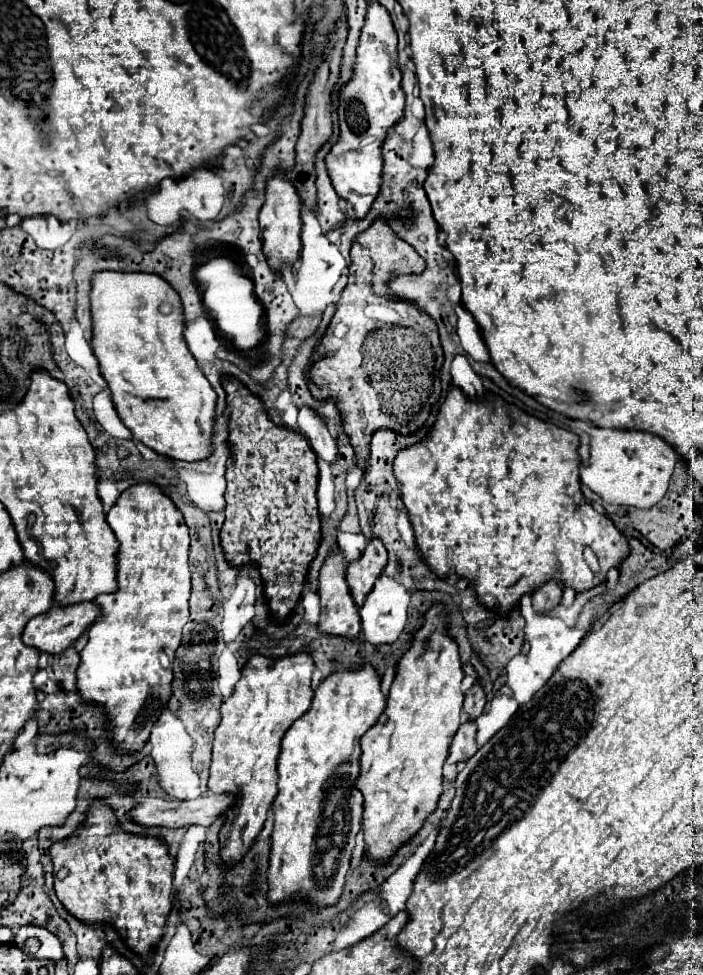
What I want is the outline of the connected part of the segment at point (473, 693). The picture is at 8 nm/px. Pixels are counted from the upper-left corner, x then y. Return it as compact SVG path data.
M475 683L467 693L465 693L465 701L463 701L463 709L467 713L469 719L475 719L485 705L485 691L479 683Z

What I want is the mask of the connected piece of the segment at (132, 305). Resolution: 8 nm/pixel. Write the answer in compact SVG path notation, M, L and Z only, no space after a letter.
M93 273L91 281L91 319L93 319L93 353L99 359L101 375L111 391L117 415L133 433L133 439L151 447L159 455L181 461L199 461L209 455L215 391L201 373L197 359L189 353L183 339L183 307L173 287L155 273Z

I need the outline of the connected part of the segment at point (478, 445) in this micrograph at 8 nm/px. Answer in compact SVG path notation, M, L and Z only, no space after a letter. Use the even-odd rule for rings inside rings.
M449 385L433 431L423 441L403 447L393 463L395 477L403 485L401 499L407 507L417 547L431 571L447 577L449 569L455 569L459 577L469 577L479 601L501 613L511 611L523 593L549 579L557 579L575 591L585 591L605 581L609 567L619 567L627 557L629 545L613 521L587 503L579 483L577 449L579 437L575 433L527 415L491 393L483 399L471 399L459 387ZM585 545L593 547L599 557L597 573L581 557Z

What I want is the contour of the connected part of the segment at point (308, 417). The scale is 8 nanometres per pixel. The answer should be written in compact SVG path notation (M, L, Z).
M305 405L299 409L297 423L299 423L299 431L305 433L305 437L309 439L311 449L319 457L323 457L327 463L333 463L337 457L337 447L335 447L335 441L327 429L325 417L319 415L313 407Z

